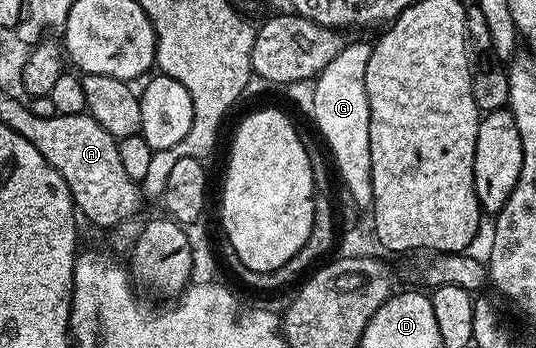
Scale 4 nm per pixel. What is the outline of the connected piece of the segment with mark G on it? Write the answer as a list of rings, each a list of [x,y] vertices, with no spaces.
[[[348,41],[345,48],[338,53],[334,61],[326,65],[314,79],[314,115],[311,122],[316,124],[322,138],[328,142],[332,150],[332,159],[340,170],[340,179],[344,182],[346,190],[352,194],[352,199],[358,206],[364,209],[372,206],[372,185],[371,185],[371,153],[370,153],[370,105],[366,93],[366,65],[370,61],[372,43],[354,43]]]

